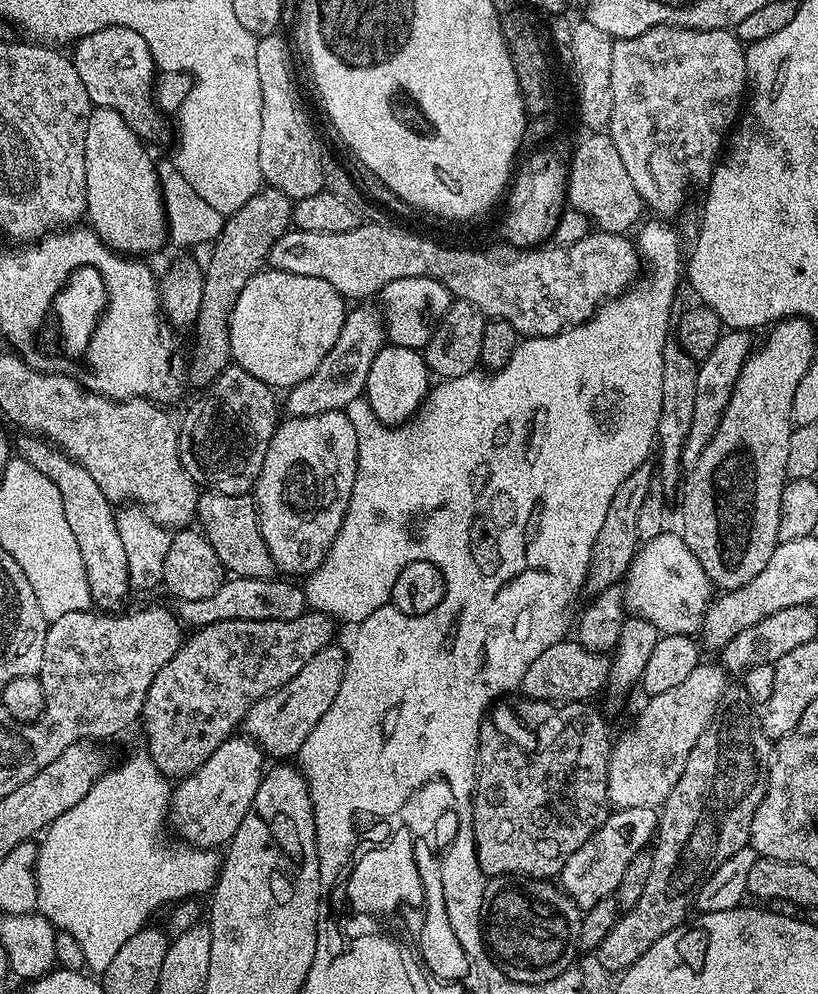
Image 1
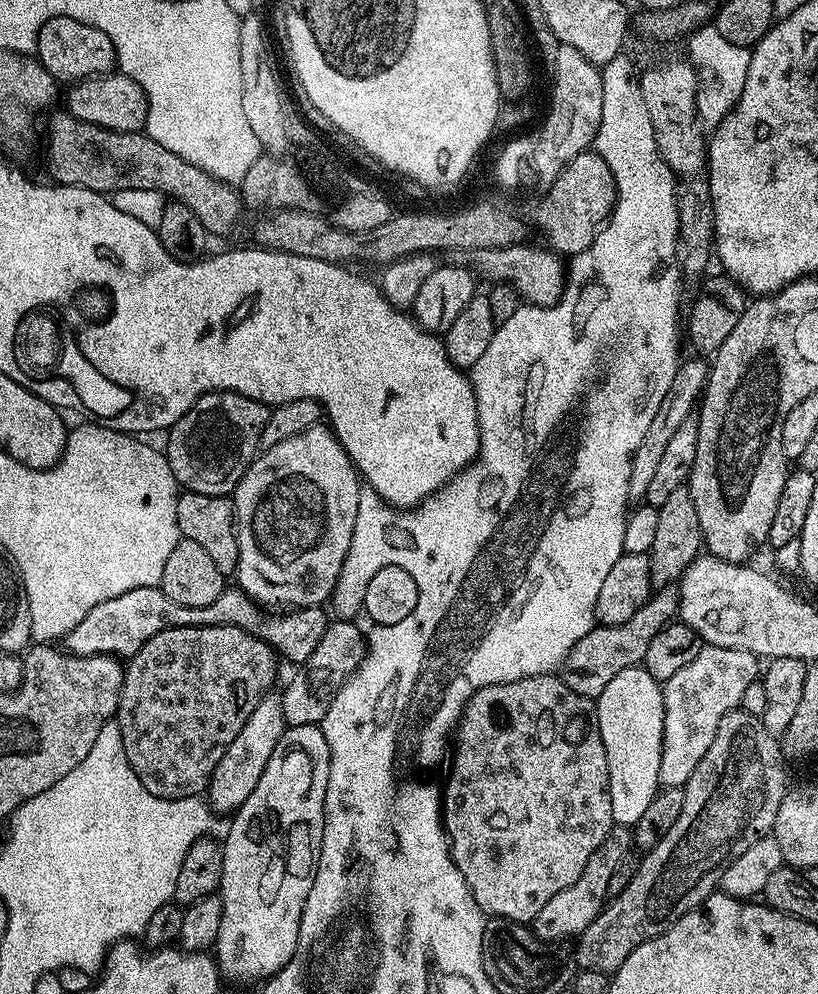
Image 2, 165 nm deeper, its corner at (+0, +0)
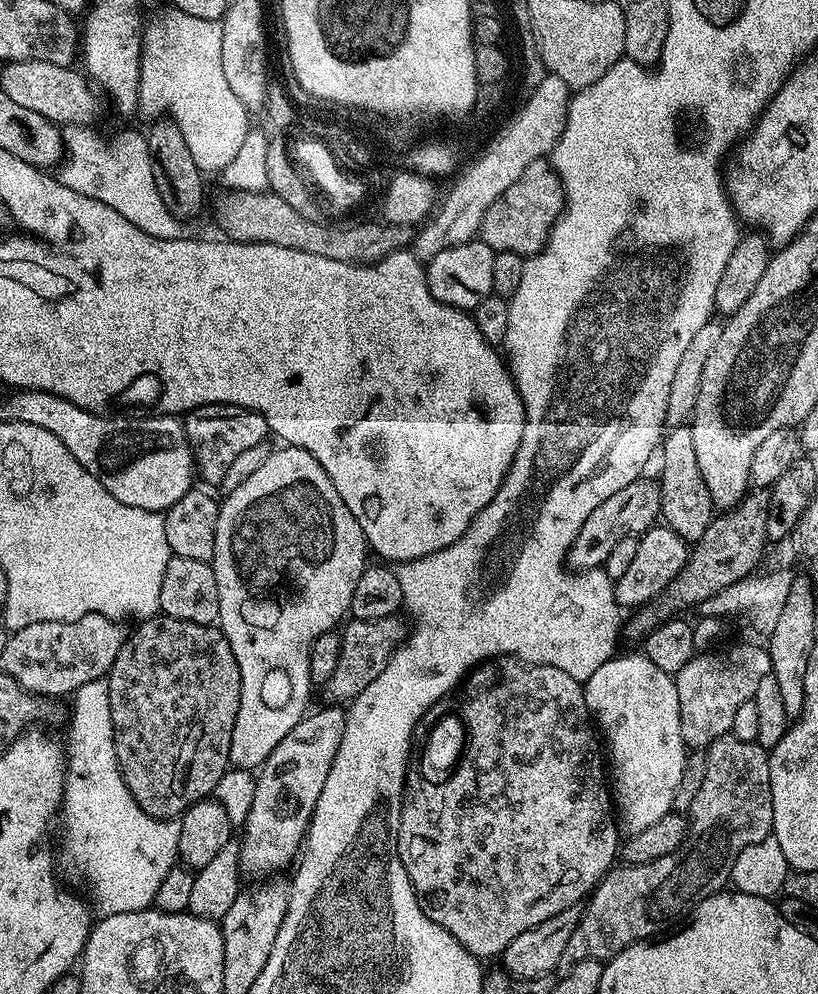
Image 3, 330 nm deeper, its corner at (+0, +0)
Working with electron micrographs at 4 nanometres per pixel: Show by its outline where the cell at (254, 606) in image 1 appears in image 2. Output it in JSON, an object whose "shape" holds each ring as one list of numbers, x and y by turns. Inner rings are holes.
{"shape":[[159,586,135,588,126,590,126,594,118,594,118,598,98,602,98,606,94,606,94,610,90,610,90,614,86,614,86,618,82,618,82,622,68,632,66,648,76,656,131,658,143,644,154,638,154,634,167,628,181,628,187,624,238,626,272,645,281,657,288,656,290,663,302,666,310,654,318,650,318,642,322,642,322,634,326,634,328,629,330,616,324,610,317,606,273,614,250,599,238,586,225,587,224,592,210,602,210,606,182,606,168,597]]}

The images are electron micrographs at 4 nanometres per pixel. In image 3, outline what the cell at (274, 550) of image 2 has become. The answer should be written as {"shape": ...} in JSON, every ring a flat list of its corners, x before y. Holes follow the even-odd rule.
{"shape":[[277,447,268,455,266,462,262,462,262,467,255,474,250,474,250,478,246,478,242,486,238,486,223,498,225,500,222,500,220,504,214,534,214,554,210,563,214,570,214,582,218,582,218,606,220,607,218,627,223,632,226,642,230,642,230,650,234,650,234,658,238,662,238,674,242,678,238,718,234,722,234,734,230,738,230,764,232,768,256,770,266,762,266,758,270,758,274,746,278,746,278,742,282,742,282,738,286,738,286,734,290,734,290,730,294,730,294,726,298,726,298,722,303,720,309,711,308,695,314,691,310,678,312,648,318,637,333,631,349,615,354,598,354,586,358,586,358,578,362,578,366,567,364,559,370,556,370,549,367,540,364,539,362,526,358,526,354,514,346,510,346,502,342,502,342,494,334,490,334,482,330,482,326,470,318,466,318,458,314,458,314,454,301,448]]}

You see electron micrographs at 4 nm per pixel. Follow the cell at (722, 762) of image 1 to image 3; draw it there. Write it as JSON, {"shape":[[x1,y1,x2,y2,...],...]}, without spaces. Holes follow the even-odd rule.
{"shape":[[731,734,719,736,713,744,708,745,706,774,698,794,694,794,694,802,688,807,688,833,682,846,658,858,653,864,624,864,613,867,612,871,603,876,600,883,592,889,592,895,587,897,578,926,574,926,574,934,570,934,566,950,562,950,559,966,561,973,570,971,583,960,613,960,630,945,659,937,667,924,674,923,679,916,687,917,697,904,701,904,707,896,721,891,731,881,731,870,739,852,772,835,774,806,770,798,768,754,769,749,763,748,755,740,742,742]]}

